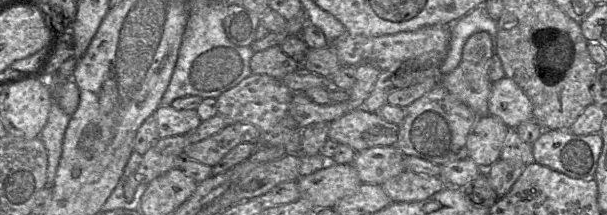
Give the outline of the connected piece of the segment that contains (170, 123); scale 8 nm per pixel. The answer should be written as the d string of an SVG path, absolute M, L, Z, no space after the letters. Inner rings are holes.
M159 106L153 117L157 127L157 138L186 135L201 123L195 110L175 110L170 106Z

